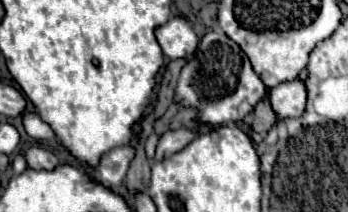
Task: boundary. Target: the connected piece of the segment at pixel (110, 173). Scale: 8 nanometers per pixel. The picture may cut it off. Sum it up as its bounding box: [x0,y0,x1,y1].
[89,145,133,187]

